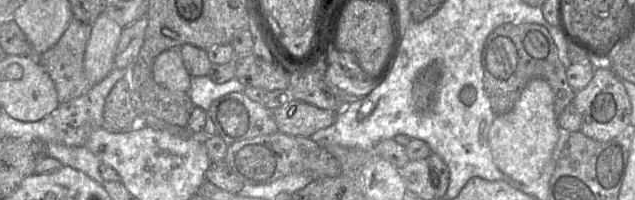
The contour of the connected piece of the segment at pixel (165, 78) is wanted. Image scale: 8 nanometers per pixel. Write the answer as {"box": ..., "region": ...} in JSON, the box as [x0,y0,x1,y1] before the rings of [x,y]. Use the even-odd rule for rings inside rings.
{"box":[152,48,192,91],"region":[[[179,48],[166,50],[155,58],[152,78],[171,91],[189,91],[192,77],[184,66]]]}

